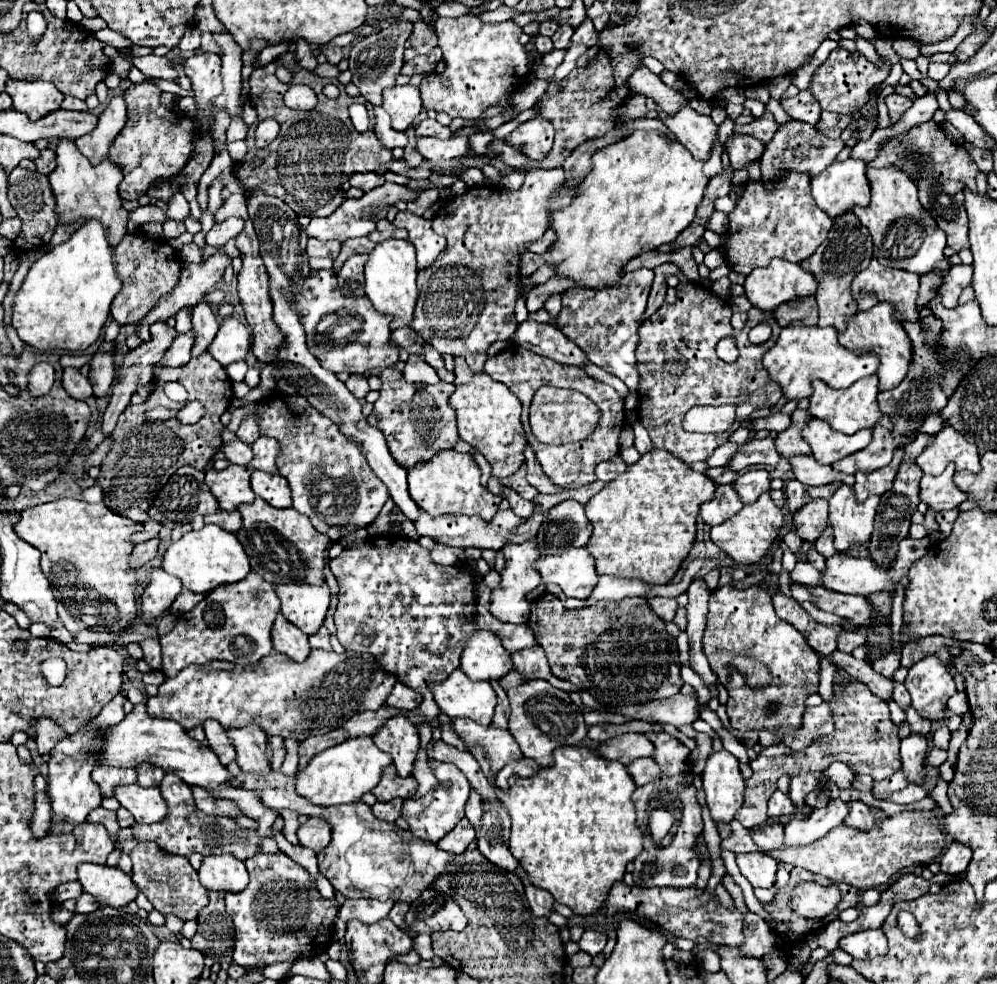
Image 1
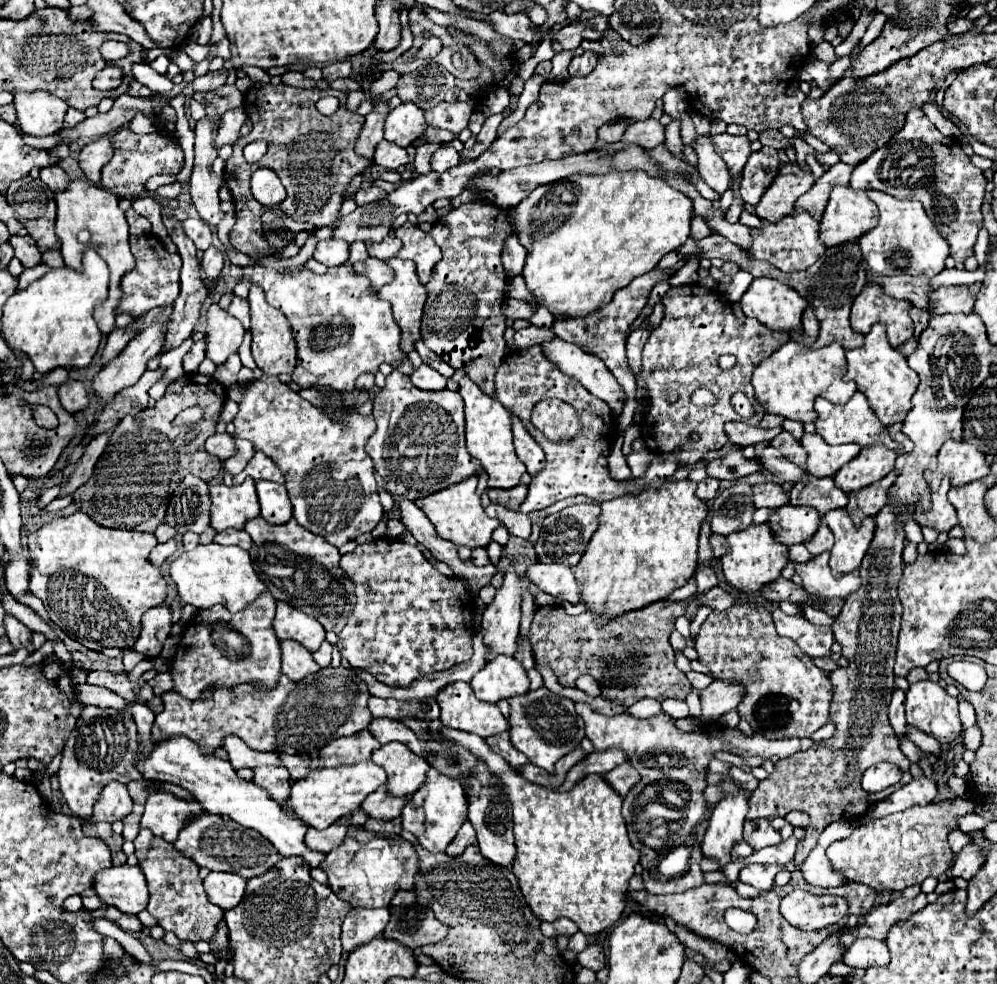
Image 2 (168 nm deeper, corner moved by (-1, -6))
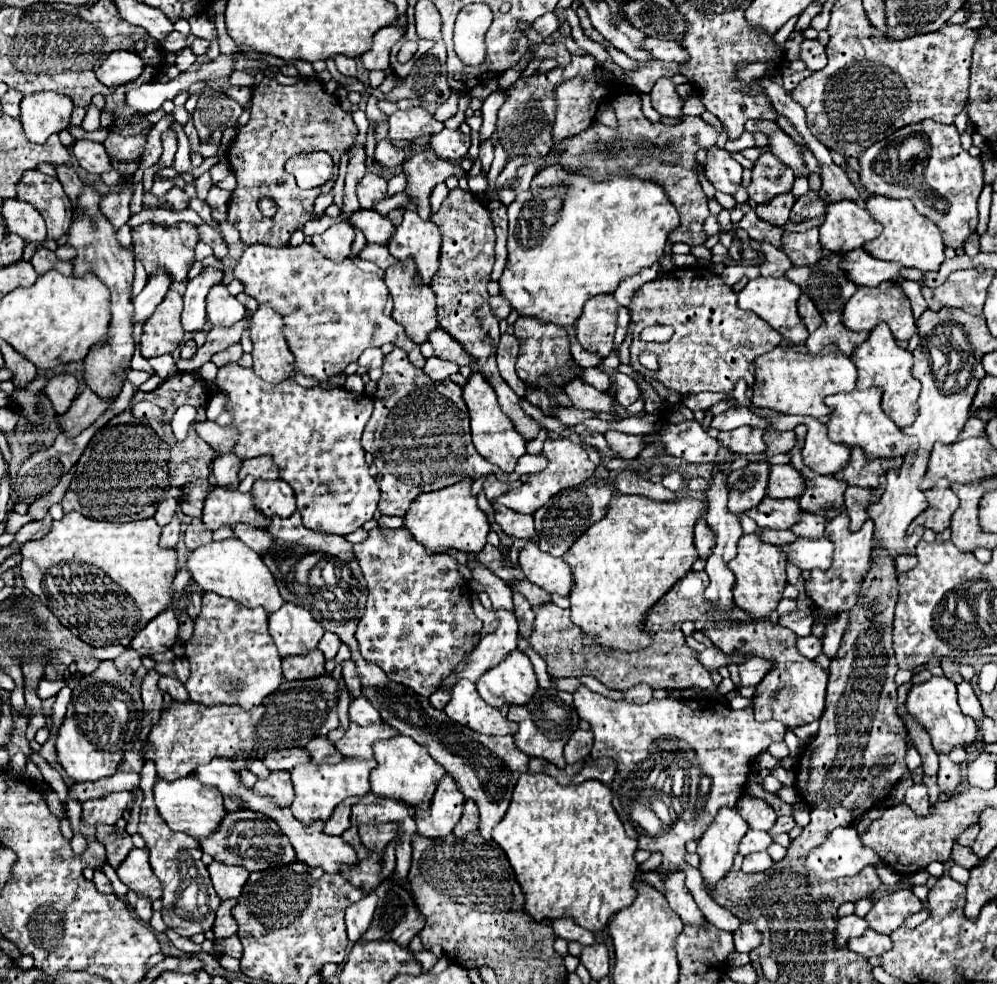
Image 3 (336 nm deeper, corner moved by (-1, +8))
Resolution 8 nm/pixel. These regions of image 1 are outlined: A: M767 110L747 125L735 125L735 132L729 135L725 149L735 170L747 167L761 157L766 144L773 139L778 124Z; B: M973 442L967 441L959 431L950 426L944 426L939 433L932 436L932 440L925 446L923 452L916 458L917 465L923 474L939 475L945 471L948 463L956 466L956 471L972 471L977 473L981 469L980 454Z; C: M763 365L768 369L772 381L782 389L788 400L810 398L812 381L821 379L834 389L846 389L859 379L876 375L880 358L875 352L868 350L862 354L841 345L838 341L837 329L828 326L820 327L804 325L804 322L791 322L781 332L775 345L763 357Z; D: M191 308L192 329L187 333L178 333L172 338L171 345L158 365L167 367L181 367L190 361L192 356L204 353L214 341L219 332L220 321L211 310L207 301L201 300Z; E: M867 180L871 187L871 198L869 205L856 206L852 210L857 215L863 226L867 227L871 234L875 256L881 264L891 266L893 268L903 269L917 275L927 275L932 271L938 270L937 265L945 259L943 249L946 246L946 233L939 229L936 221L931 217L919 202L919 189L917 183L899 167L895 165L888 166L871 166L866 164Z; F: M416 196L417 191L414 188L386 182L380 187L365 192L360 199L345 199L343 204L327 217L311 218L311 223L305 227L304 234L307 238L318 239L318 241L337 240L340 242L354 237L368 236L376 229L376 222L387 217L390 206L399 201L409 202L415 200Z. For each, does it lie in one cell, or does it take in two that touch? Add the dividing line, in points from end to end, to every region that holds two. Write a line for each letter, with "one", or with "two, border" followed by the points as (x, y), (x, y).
A: two, border (735, 131), (750, 133), (766, 143)
B: one
C: one
D: two, border (192, 329), (194, 330), (194, 343), (191, 348), (192, 355)
E: one
F: one

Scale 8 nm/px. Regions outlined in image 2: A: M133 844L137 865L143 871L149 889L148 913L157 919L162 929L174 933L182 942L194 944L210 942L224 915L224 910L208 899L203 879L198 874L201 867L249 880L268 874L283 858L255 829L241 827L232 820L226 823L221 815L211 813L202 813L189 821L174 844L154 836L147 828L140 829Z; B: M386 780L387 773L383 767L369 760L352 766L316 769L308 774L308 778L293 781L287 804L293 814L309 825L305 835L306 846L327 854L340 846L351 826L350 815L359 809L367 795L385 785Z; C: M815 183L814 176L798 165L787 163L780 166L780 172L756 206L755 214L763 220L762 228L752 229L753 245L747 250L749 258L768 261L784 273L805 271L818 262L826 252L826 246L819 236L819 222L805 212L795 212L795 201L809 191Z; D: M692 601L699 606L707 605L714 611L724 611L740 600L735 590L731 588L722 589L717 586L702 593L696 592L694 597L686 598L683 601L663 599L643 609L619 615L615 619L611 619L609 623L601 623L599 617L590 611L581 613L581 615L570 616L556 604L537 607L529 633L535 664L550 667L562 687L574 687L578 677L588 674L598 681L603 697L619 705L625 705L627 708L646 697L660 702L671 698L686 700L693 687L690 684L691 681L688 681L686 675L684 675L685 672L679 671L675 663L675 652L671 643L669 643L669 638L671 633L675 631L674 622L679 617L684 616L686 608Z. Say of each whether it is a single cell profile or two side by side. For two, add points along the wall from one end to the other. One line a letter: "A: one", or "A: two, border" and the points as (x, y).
A: two, border (174, 844), (187, 856), (200, 867)
B: two, border (349, 816), (340, 816), (329, 826), (322, 829), (309, 827)
C: two, border (794, 212), (787, 214), (779, 221), (764, 221)
D: one

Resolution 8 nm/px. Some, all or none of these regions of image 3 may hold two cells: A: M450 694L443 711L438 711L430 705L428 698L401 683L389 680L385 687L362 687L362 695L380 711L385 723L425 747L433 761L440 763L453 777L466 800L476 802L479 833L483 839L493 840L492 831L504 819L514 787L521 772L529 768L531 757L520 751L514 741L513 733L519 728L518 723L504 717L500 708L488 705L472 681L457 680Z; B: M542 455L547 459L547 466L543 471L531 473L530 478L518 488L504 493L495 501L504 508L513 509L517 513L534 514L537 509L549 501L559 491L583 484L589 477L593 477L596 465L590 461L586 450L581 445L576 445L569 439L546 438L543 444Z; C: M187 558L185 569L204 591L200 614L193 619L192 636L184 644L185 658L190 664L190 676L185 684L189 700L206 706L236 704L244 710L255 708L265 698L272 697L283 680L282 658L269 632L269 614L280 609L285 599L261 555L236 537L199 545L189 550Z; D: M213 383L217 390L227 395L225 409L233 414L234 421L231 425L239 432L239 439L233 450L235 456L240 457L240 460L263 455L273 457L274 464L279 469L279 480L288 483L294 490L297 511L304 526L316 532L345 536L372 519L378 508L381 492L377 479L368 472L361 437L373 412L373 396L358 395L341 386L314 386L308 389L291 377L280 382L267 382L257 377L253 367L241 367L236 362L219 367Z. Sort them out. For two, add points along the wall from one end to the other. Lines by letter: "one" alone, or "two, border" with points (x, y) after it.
A: two, border (443, 711), (451, 720), (474, 730), (492, 735), (512, 734)
B: one
C: two, border (204, 592), (216, 592), (221, 596), (232, 598), (243, 606), (260, 606), (268, 614)
D: one

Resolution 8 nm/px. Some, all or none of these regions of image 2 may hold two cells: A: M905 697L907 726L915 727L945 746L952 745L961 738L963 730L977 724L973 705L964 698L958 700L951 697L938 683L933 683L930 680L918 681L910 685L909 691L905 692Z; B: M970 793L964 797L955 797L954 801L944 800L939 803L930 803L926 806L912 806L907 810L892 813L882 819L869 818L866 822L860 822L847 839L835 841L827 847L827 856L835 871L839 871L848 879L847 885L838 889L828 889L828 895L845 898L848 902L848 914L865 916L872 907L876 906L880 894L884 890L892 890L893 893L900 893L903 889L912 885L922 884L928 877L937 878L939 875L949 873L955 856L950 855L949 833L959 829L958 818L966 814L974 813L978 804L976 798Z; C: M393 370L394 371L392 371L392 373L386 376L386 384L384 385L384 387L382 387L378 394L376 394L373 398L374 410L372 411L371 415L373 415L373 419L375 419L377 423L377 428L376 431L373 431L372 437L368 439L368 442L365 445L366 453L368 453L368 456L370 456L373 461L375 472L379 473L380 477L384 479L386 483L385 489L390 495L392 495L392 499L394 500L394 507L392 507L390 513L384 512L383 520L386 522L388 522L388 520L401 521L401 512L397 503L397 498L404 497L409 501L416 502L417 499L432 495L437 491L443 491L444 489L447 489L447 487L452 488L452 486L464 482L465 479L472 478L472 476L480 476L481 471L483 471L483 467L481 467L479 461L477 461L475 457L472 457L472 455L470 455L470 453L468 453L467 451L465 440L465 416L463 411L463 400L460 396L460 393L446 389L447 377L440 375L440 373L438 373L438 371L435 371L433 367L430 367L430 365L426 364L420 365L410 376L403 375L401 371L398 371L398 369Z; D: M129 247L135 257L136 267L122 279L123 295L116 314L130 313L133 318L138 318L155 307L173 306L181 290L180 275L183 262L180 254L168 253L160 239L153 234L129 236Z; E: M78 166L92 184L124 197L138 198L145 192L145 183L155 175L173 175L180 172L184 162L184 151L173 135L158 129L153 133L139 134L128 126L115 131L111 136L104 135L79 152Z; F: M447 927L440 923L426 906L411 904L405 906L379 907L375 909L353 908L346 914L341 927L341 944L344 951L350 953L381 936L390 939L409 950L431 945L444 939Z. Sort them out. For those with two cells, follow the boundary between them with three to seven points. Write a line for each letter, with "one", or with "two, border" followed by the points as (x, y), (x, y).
A: two, border (959, 700), (958, 718), (963, 729)
B: two, border (849, 882), (855, 881), (867, 884), (879, 895)
C: two, border (409, 376), (411, 382), (419, 388), (425, 390), (445, 388)
D: one
E: two, border (110, 136), (109, 141), (113, 154), (101, 169), (100, 185)
F: two, border (387, 907), (389, 915), (385, 926), (380, 932), (381, 935)

